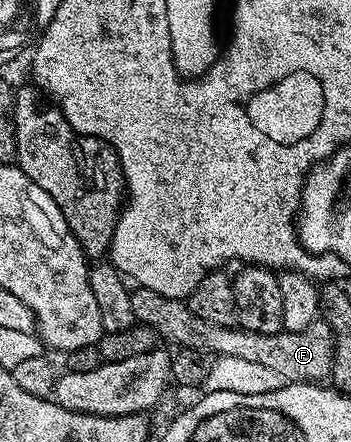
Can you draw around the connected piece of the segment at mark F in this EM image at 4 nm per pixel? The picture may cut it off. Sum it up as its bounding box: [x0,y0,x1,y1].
[131,288,333,383]

